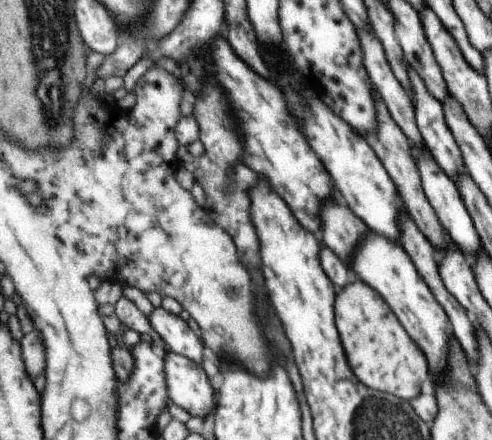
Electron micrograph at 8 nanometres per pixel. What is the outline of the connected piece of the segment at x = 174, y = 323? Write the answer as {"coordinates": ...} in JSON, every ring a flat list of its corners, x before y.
{"coordinates":[[164,307,154,308,149,318,155,330,161,335,162,341,168,345,168,351,189,357,197,364,202,363,206,356,206,345,202,337,198,337,184,319,178,314,170,313,170,310]]}

